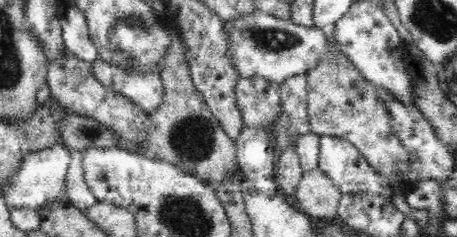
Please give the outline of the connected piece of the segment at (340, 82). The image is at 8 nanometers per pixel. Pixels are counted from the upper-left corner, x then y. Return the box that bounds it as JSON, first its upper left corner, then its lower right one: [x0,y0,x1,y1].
[307,38,410,176]

